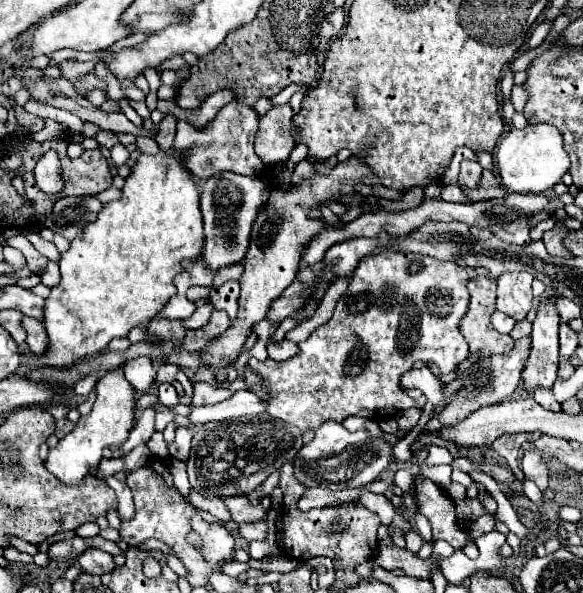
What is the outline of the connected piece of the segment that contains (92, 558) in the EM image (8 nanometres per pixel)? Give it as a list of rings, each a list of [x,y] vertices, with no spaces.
[[[88,547],[80,553],[78,557],[78,563],[84,571],[88,573],[96,573],[96,575],[102,575],[106,571],[112,571],[114,569],[114,561],[112,561],[112,555],[104,553],[102,549],[96,549],[96,547]]]

